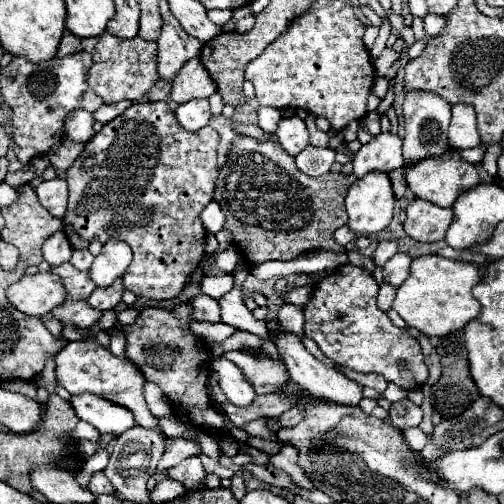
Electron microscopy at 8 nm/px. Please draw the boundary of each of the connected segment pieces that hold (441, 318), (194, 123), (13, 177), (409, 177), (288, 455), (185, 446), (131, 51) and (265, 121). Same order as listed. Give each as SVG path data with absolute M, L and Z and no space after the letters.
M434 254L420 256L410 266L410 276L398 288L392 308L402 320L426 336L448 336L478 318L480 302L472 296L472 286L480 280L478 266L470 262L446 260Z
M190 100L186 104L180 104L176 110L176 118L178 118L178 124L188 132L198 132L210 120L208 100Z
M26 164L22 170L10 172L10 174L4 178L4 182L8 182L10 186L24 186L24 184L28 184L32 178L36 178L36 168L34 168L32 164Z
M448 152L440 158L428 158L428 160L422 160L414 166L410 166L406 170L406 182L416 198L428 200L440 208L448 208L454 204L454 200L460 196L460 192L478 184L478 172L476 172L474 164L462 160L460 156L456 156L456 152Z
M284 444L282 450L276 456L272 456L272 460L270 460L270 464L276 466L276 468L280 468L280 470L284 470L294 480L296 486L300 486L302 490L314 490L316 486L306 476L306 472L302 470L302 466L296 464L296 462L298 462L298 450L294 446L290 446L290 444Z
M168 438L164 444L164 456L160 458L160 464L158 464L154 474L164 474L168 468L176 466L180 460L184 460L192 454L200 454L196 444L182 440L182 438Z
M110 32L98 36L98 44L92 52L92 68L88 70L90 88L108 104L124 98L138 102L158 82L157 43L136 38L116 38Z
M260 106L258 108L258 126L264 130L264 132L274 132L278 128L278 122L280 122L280 110L276 108L264 108Z

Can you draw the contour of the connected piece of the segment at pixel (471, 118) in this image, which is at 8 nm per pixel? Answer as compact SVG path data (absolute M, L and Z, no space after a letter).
M456 104L452 108L448 140L450 140L454 150L458 150L458 148L476 148L480 144L480 136L478 136L478 130L476 130L474 108L464 106L464 104Z

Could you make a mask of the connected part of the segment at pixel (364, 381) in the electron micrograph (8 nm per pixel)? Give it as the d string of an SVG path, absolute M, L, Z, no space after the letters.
M342 368L342 372L348 374L348 376L350 376L354 382L358 382L360 386L370 386L370 388L377 390L381 394L388 385L384 377L376 373L352 372L352 370L348 370L348 368Z

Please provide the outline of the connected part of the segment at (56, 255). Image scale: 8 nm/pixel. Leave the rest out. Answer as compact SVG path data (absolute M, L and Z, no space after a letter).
M56 232L54 236L50 236L42 246L42 254L50 266L60 266L60 264L68 262L72 256L72 246L70 246L66 234Z

